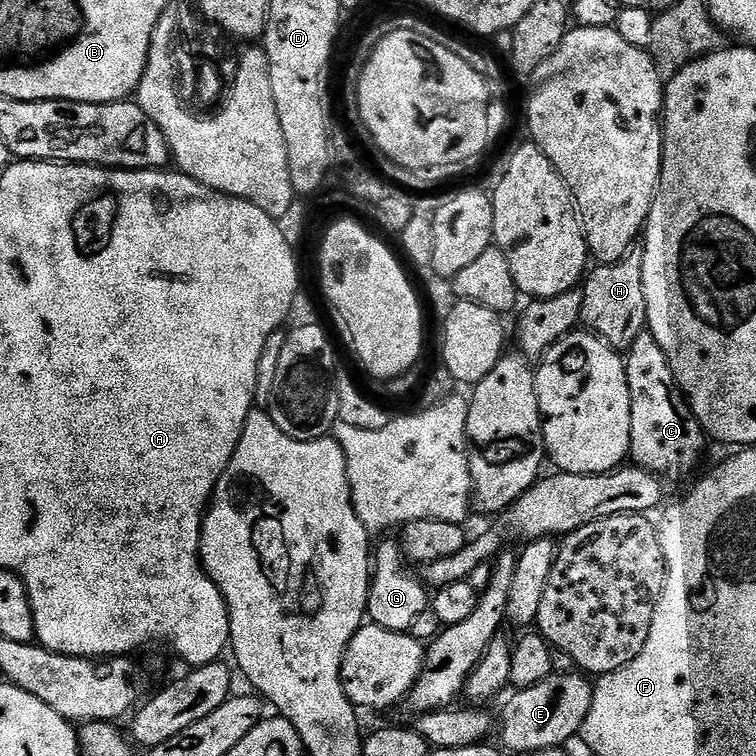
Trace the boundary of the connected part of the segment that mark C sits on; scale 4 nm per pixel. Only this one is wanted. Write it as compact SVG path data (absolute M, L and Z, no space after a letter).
M645 331L638 334L634 346L626 353L628 365L628 385L630 386L630 460L635 467L645 468L656 476L686 476L700 460L704 452L706 433L694 418L692 407L684 398L684 393L676 385L674 374L662 346Z

